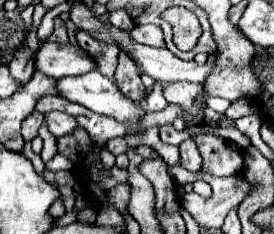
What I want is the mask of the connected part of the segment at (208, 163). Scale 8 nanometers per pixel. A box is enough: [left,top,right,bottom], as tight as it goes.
[191,132,243,178]

